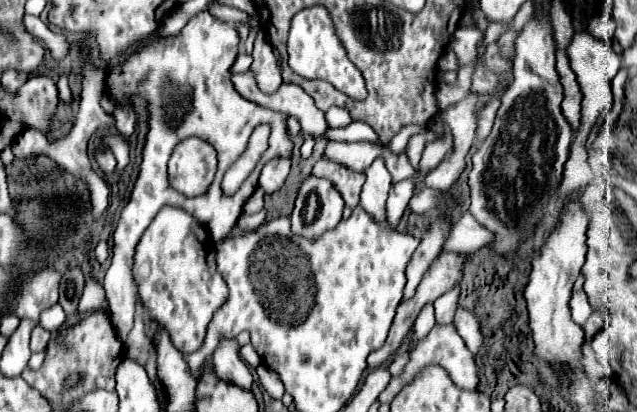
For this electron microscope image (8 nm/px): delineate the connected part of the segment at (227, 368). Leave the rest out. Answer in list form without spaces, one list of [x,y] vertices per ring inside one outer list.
[[[234,339],[220,341],[218,349],[214,351],[214,371],[216,371],[218,379],[250,391],[252,383],[254,383],[254,377],[252,377],[248,365],[240,359],[238,349],[240,347]]]

